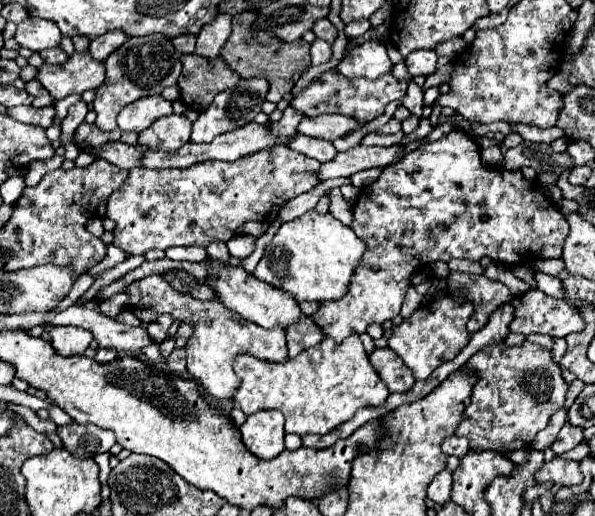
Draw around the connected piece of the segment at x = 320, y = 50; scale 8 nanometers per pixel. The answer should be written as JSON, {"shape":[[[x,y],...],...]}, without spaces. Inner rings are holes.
{"shape":[[[316,39],[316,41],[312,43],[310,55],[312,55],[312,65],[326,63],[326,61],[332,57],[332,45],[326,43],[326,41],[322,41],[322,39]]]}

